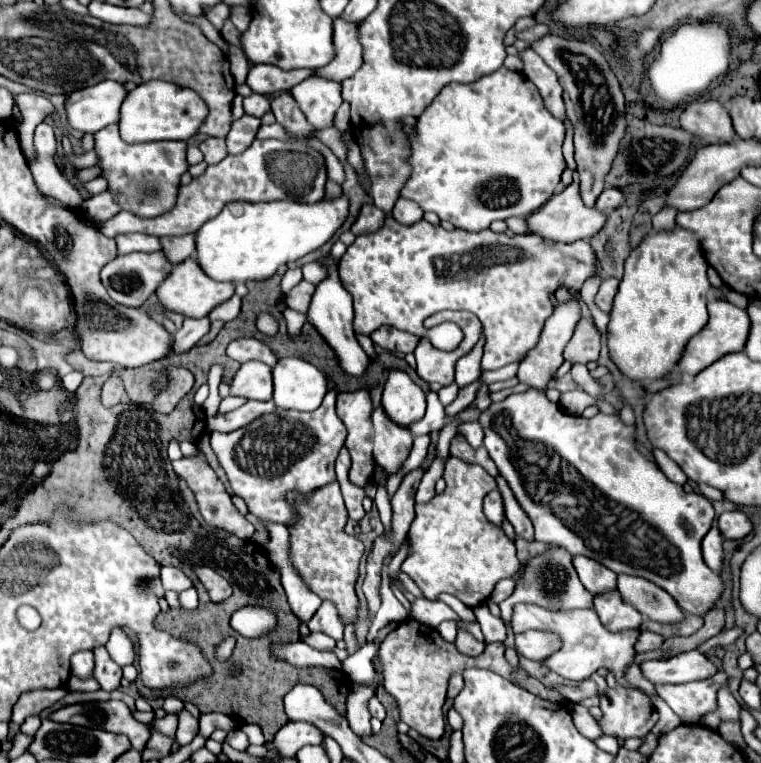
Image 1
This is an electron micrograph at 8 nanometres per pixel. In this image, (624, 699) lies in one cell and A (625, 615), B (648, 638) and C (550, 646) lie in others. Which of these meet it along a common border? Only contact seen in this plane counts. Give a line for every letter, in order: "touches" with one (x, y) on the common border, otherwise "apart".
A: apart
B: apart
C: apart

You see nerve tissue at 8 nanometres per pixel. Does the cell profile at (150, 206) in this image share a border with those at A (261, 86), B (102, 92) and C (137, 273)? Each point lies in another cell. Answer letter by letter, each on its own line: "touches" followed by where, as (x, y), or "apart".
A: apart
B: touches (105, 127)
C: apart

